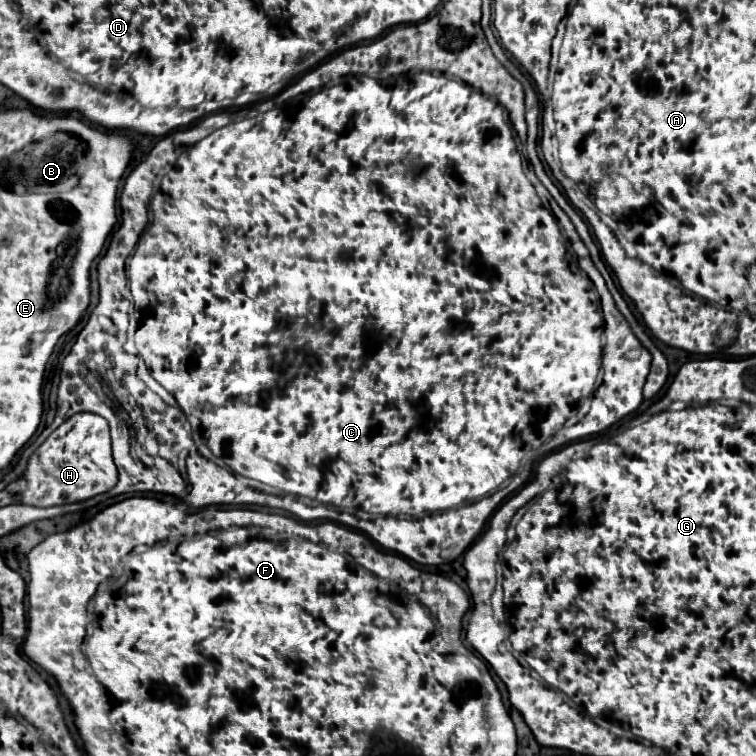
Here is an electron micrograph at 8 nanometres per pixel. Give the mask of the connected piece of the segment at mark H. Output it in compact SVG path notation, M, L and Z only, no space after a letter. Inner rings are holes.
M81 412L65 420L29 458L27 470L15 482L3 490L5 506L27 504L27 506L61 506L83 502L99 494L109 492L119 480L117 466L111 454L111 434L107 422L89 412Z

